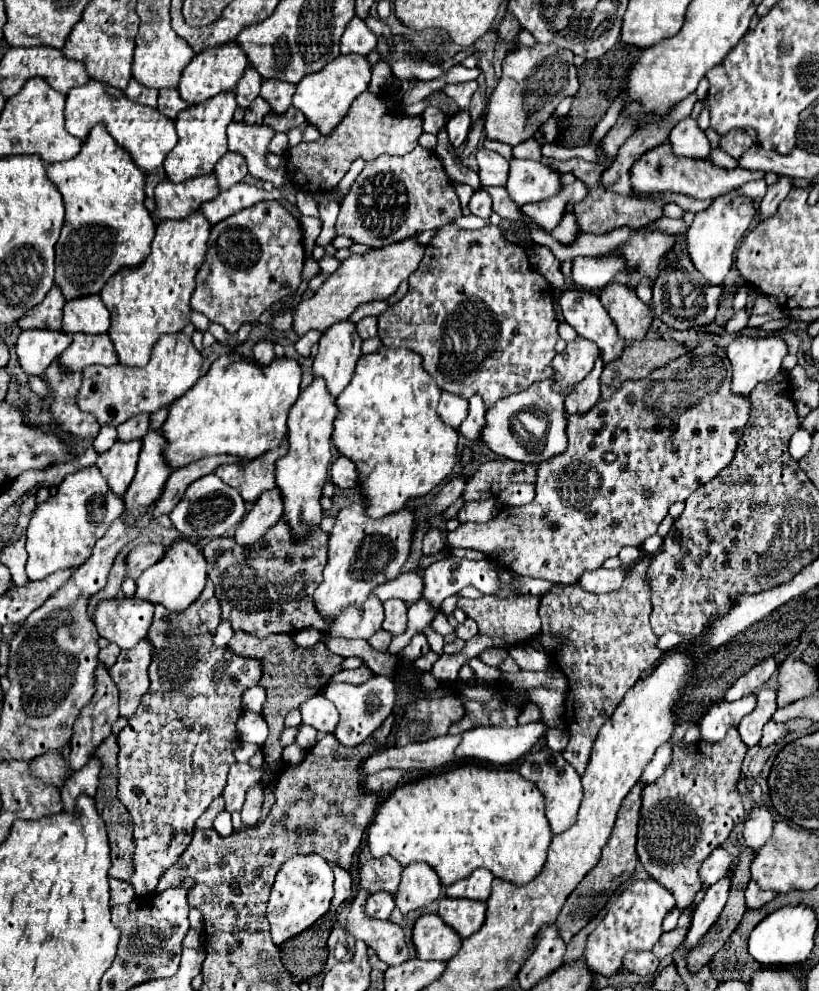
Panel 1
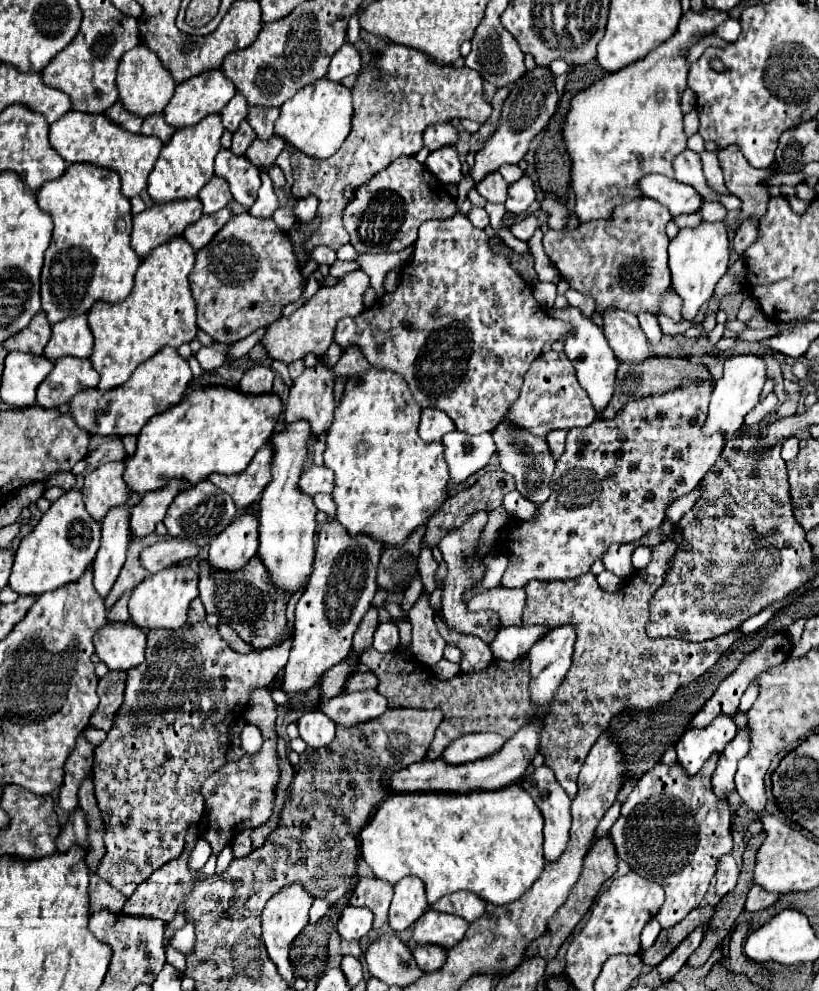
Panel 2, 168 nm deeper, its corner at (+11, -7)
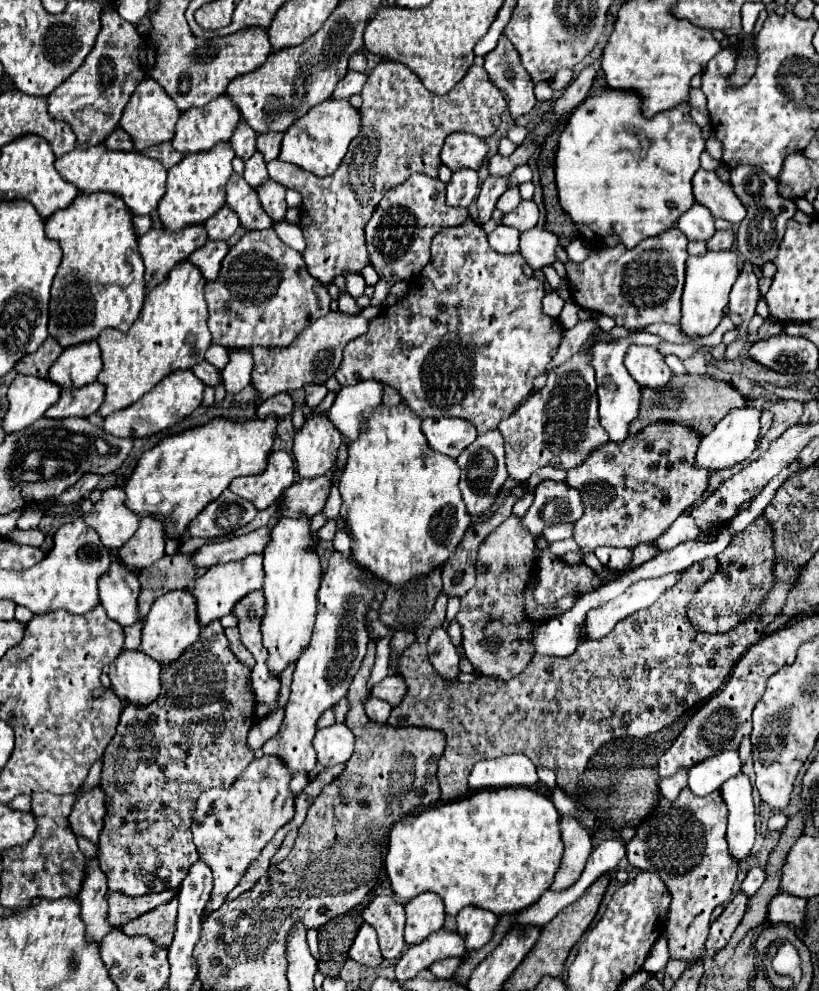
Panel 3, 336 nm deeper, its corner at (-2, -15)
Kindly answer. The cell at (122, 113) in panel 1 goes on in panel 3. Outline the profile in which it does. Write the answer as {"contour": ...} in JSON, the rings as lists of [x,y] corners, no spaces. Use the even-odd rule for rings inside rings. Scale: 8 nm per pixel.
{"contour":[[[104,144],[92,146],[88,150],[76,148],[70,154],[58,158],[54,166],[58,174],[66,182],[74,184],[82,194],[110,192],[120,196],[134,216],[148,216],[152,210],[156,210],[166,190],[166,170],[158,160],[152,160],[140,152],[112,152]]]}

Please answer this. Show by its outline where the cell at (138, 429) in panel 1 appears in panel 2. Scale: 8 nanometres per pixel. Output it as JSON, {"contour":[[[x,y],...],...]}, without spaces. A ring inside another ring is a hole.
{"contour":[[[121,436],[119,438],[111,438],[107,442],[103,442],[97,450],[89,452],[89,470],[91,468],[97,468],[105,462],[111,462],[111,460],[125,460],[127,454],[125,454],[125,446],[123,446],[123,440]]]}

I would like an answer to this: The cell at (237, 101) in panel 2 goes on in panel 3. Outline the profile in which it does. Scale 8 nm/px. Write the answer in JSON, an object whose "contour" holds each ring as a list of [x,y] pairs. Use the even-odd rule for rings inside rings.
{"contour":[[[240,120],[236,132],[230,140],[230,146],[238,158],[248,160],[256,152],[256,132],[252,132],[252,128],[248,128],[248,124],[244,124],[244,120]]]}

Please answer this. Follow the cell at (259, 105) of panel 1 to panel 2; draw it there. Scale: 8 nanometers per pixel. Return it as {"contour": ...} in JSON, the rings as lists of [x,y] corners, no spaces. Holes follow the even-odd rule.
{"contour":[[[243,120],[243,124],[239,124],[239,128],[235,130],[233,134],[233,144],[231,144],[231,150],[235,154],[245,154],[245,150],[249,148],[249,144],[255,140],[255,132],[251,132],[247,120]]]}

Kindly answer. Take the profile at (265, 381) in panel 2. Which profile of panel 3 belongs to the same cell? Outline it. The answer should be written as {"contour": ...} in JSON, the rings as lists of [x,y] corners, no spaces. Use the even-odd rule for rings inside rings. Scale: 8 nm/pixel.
{"contour":[[[280,394],[280,396],[272,396],[264,402],[258,404],[258,418],[268,418],[268,416],[274,416],[276,420],[282,420],[282,418],[288,418],[294,410],[294,400],[290,398],[290,394]]]}

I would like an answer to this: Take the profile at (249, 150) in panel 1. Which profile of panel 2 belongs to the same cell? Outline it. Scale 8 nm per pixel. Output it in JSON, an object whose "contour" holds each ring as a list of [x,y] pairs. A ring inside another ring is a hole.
{"contour":[[[221,148],[215,158],[215,174],[229,182],[231,194],[239,204],[249,208],[255,202],[261,180],[259,170],[255,170],[247,156],[235,156],[229,148]]]}

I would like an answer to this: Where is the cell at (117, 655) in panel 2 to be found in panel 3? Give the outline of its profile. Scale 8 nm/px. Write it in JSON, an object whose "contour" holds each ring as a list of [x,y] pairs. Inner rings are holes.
{"contour":[[[122,650],[110,664],[112,690],[120,700],[148,706],[160,696],[160,666],[138,650]]]}

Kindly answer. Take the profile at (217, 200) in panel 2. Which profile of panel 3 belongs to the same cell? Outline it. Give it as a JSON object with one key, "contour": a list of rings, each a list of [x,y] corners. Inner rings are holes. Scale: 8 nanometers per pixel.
{"contour":[[[224,206],[204,224],[204,228],[208,232],[208,240],[224,240],[224,242],[228,242],[230,236],[238,228],[238,216]]]}

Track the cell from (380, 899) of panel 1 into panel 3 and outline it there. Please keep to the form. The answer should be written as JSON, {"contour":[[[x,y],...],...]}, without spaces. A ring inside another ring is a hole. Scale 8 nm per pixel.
{"contour":[[[362,924],[362,928],[358,930],[358,936],[350,948],[350,958],[356,960],[362,966],[380,966],[382,964],[382,954],[378,948],[378,938],[374,928],[370,928],[368,924]]]}

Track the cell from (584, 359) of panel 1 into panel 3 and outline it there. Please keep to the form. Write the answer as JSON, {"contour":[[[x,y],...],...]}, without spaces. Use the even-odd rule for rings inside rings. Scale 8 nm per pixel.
{"contour":[[[588,348],[574,354],[566,364],[548,374],[546,386],[534,392],[512,416],[504,418],[498,428],[506,438],[508,476],[526,484],[530,474],[544,466],[576,468],[594,450],[608,442],[608,434],[598,420],[594,368],[588,364]]]}

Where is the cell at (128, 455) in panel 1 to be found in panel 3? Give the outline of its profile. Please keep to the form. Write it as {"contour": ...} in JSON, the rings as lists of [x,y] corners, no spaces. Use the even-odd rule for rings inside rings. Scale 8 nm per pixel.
{"contour":[[[122,486],[104,490],[102,500],[98,500],[92,512],[84,516],[86,524],[100,534],[102,544],[110,552],[116,552],[116,548],[126,544],[140,524],[140,516],[126,508],[124,498]]]}

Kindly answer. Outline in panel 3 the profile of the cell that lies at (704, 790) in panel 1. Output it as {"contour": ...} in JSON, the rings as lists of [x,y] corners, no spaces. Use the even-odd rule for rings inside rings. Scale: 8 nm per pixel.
{"contour":[[[684,788],[676,802],[660,798],[652,814],[636,828],[626,852],[632,866],[656,872],[672,894],[666,930],[670,932],[670,960],[684,960],[688,966],[704,960],[712,910],[726,904],[738,874],[738,864],[728,856],[726,844],[726,804],[720,790],[698,798]]]}

